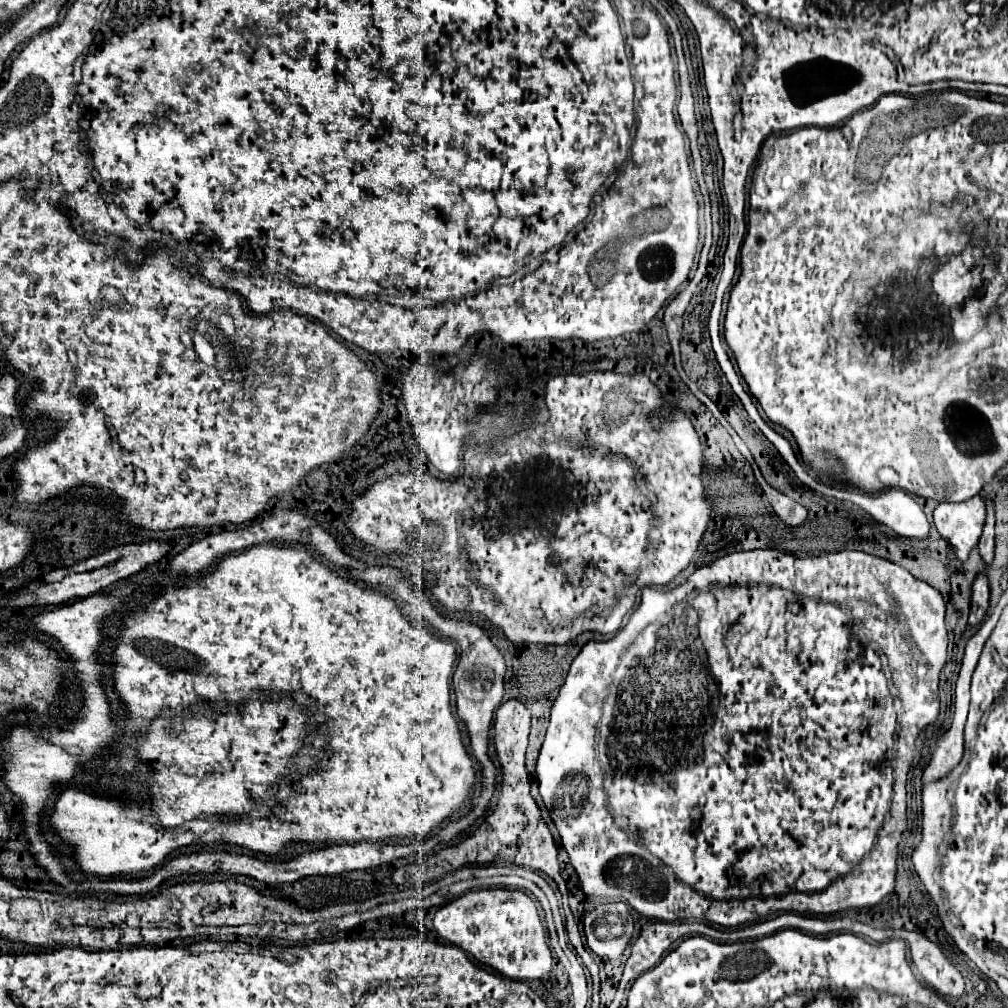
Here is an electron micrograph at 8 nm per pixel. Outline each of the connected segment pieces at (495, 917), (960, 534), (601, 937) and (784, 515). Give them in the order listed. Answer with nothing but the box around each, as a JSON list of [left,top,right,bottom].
[[433,890,553,980],[933,496,985,560],[585,902,633,960],[755,472,807,526]]

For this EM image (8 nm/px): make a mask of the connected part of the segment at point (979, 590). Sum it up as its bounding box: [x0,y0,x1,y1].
[969,574,989,624]

